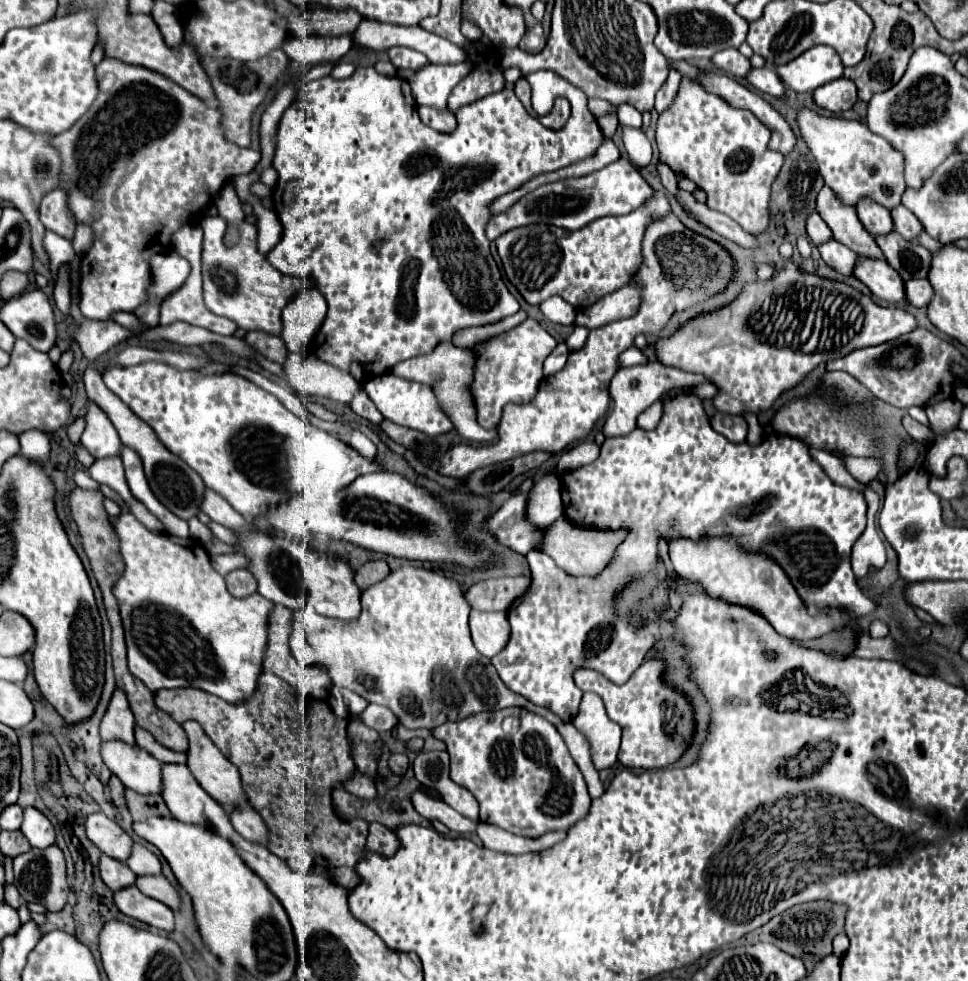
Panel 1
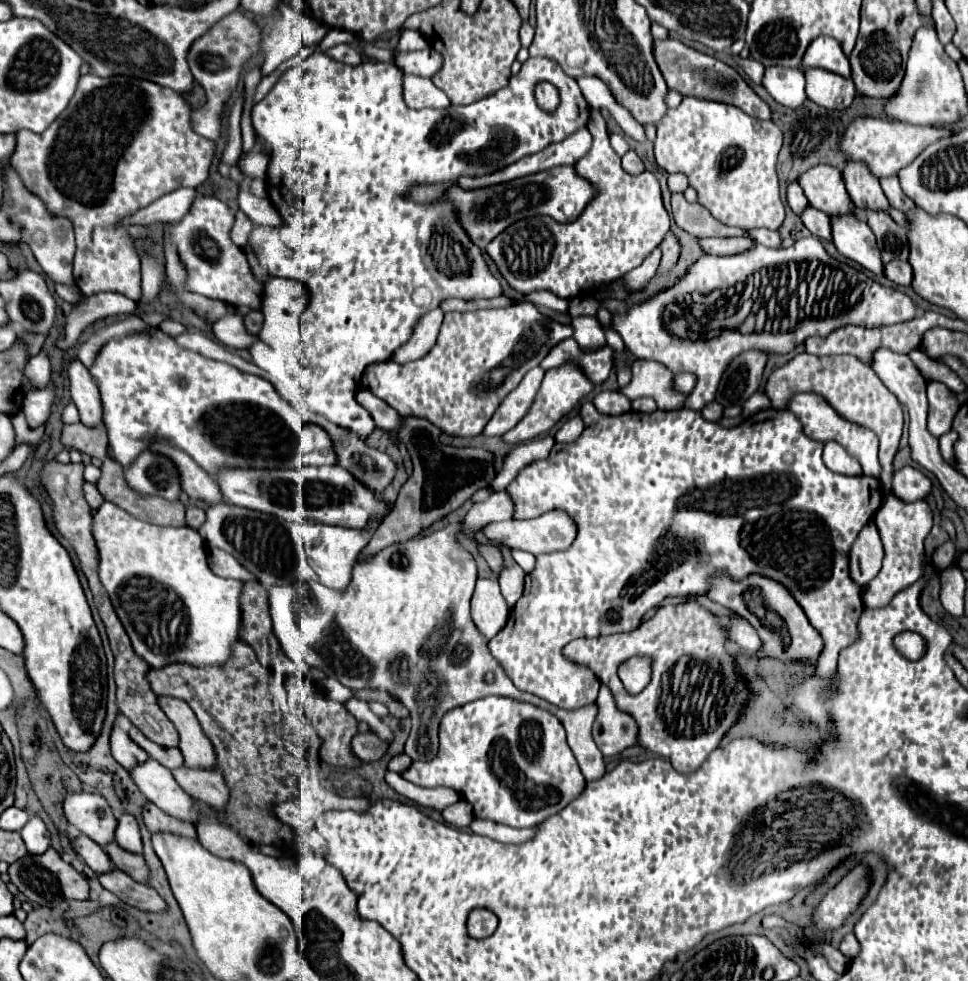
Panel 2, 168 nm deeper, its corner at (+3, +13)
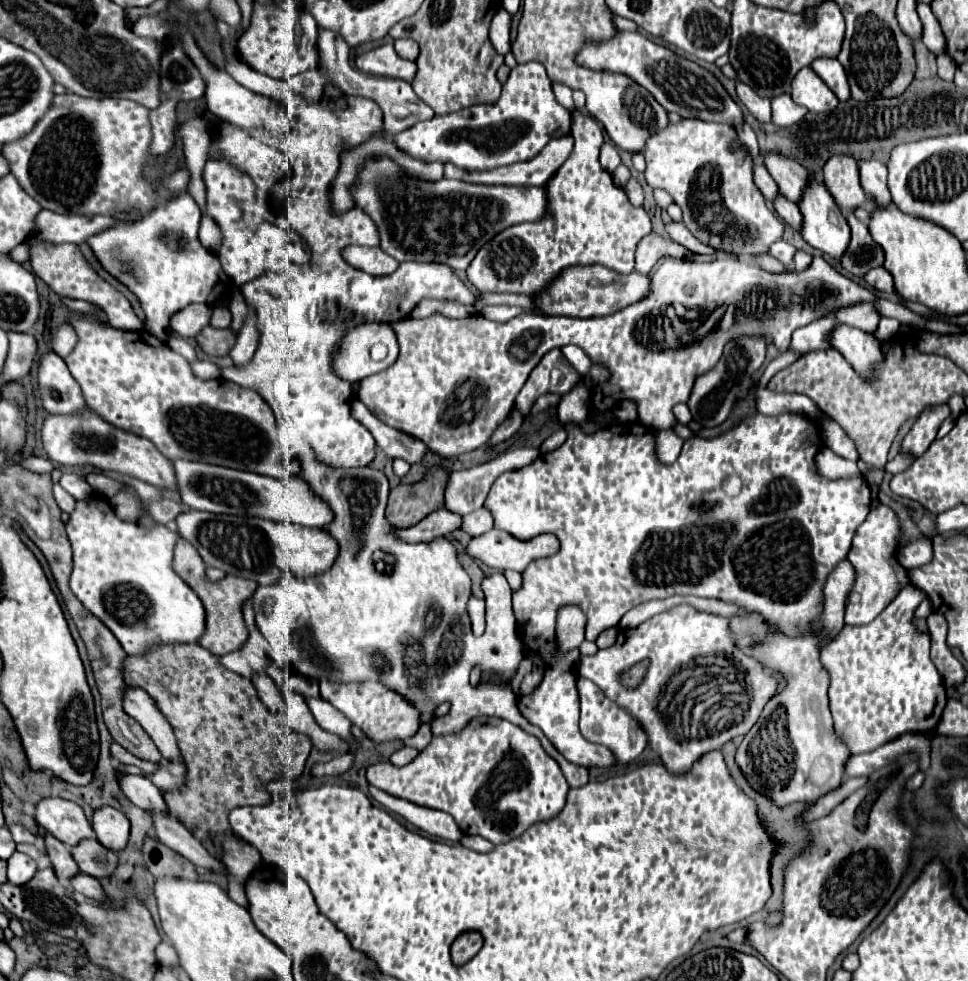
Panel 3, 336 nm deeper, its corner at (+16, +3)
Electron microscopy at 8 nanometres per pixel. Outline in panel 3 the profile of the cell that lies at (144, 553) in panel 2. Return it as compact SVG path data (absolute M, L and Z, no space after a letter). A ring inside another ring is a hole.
M92 492L84 500L76 500L74 512L66 522L66 534L74 552L74 570L70 590L98 620L102 620L118 638L126 654L144 654L158 644L196 644L206 628L206 612L194 590L172 570L172 554L178 534L168 526L140 528L136 522L116 518L110 502Z

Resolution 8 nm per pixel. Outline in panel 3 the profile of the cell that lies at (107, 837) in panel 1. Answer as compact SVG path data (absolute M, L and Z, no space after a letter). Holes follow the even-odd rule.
M44 798L36 804L34 820L54 838L76 846L84 838L94 838L94 830L76 802L64 798Z

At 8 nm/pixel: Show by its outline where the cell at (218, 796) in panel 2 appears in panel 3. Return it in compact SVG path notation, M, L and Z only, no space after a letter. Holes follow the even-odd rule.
M160 760L158 762L158 770L154 774L150 774L152 784L156 784L162 792L168 792L172 788L176 788L176 784L182 784L180 780L184 780L186 776L186 766L182 764L182 760Z

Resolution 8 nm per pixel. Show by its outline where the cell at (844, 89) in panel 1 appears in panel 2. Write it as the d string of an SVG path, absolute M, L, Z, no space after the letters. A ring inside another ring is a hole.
M807 68L807 98L829 110L845 110L855 98L855 86L851 78L821 70Z

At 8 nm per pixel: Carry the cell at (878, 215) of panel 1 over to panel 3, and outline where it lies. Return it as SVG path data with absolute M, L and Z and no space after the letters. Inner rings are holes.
M836 154L826 160L824 168L824 184L834 196L836 204L842 210L854 210L864 204L866 194L860 186L860 176L858 176L858 164L852 156Z

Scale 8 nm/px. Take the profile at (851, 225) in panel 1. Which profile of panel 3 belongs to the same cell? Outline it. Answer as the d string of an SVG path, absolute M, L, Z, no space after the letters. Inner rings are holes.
M766 152L764 166L768 168L770 176L778 184L780 194L792 202L798 202L802 196L802 190L808 184L810 172L804 166L800 166L796 160L780 156L778 152Z

